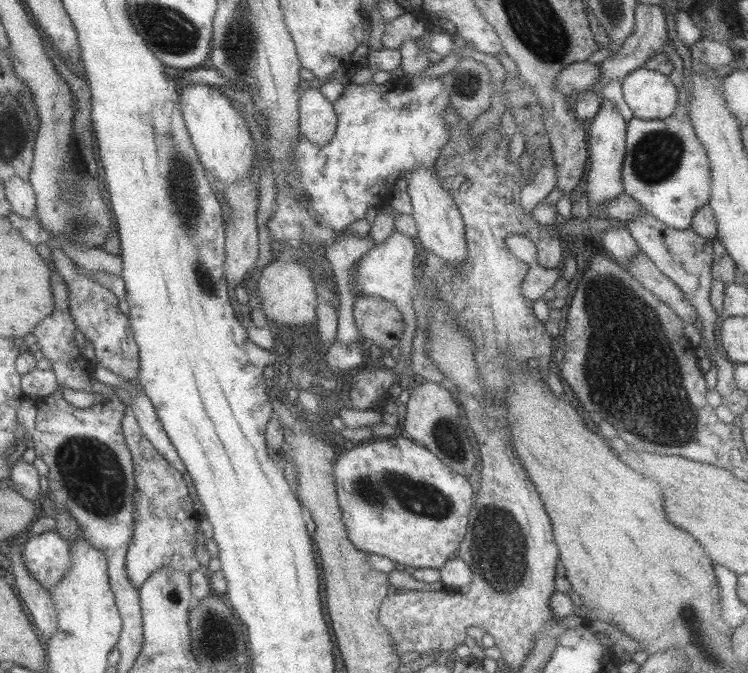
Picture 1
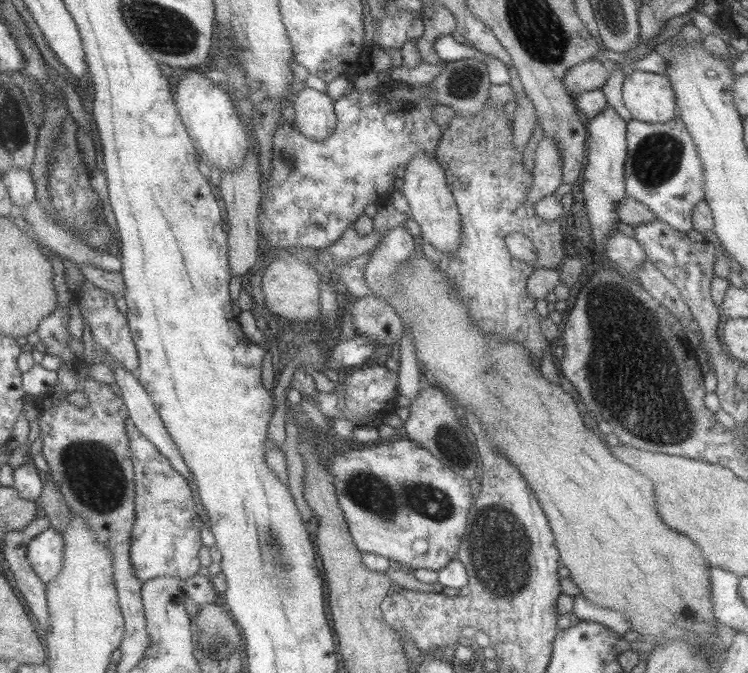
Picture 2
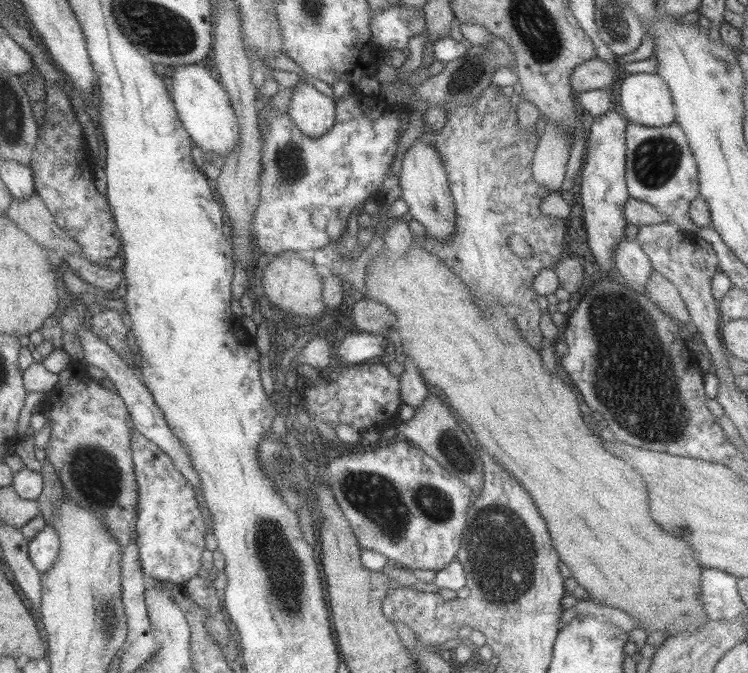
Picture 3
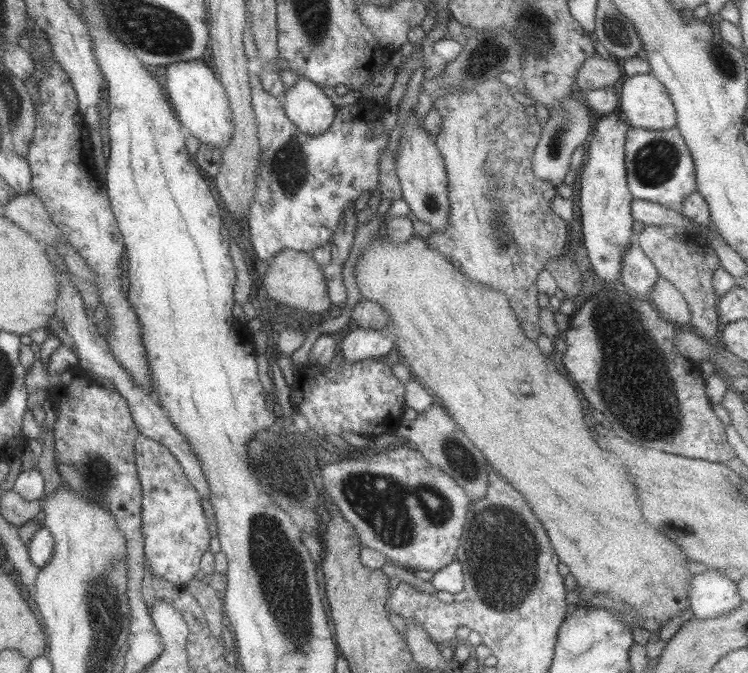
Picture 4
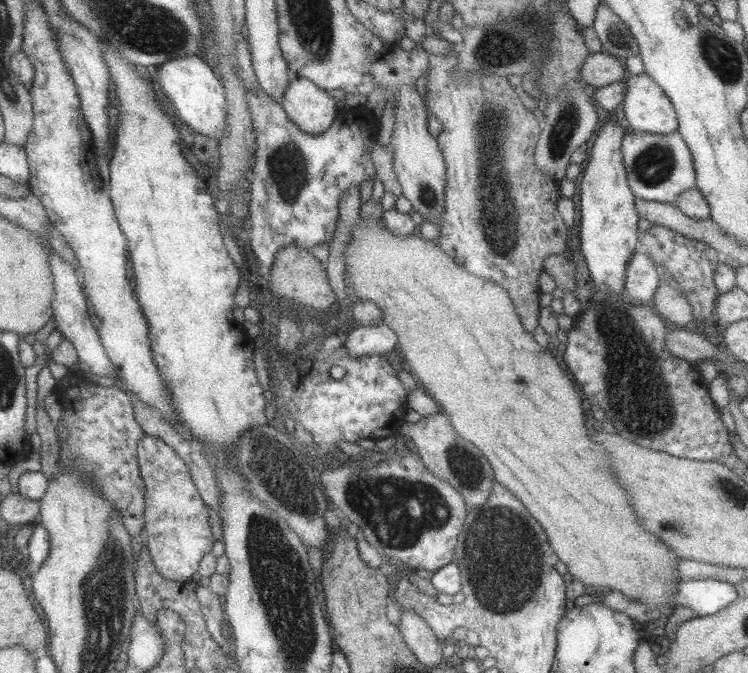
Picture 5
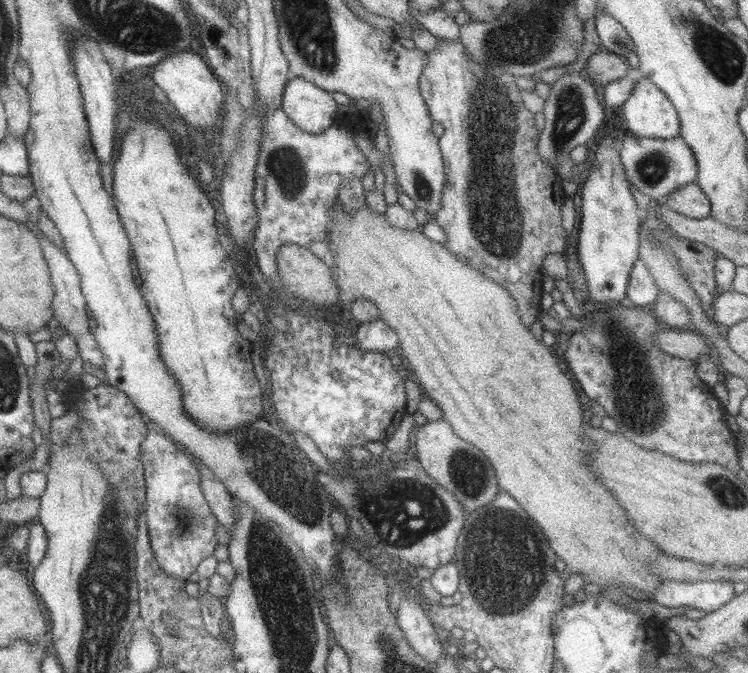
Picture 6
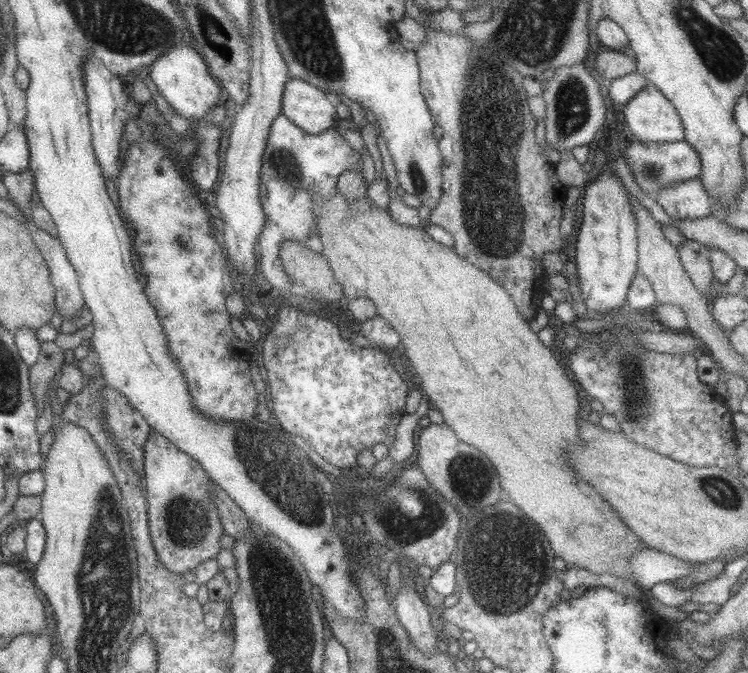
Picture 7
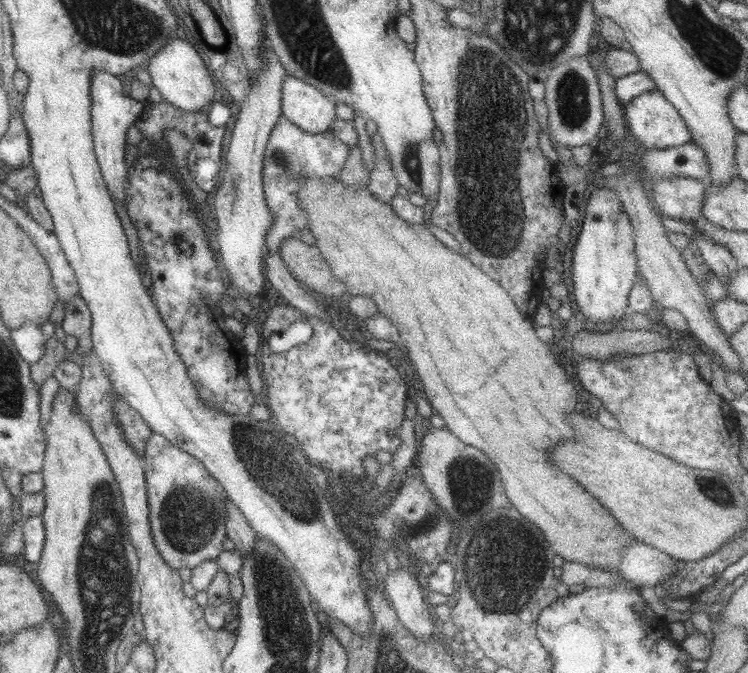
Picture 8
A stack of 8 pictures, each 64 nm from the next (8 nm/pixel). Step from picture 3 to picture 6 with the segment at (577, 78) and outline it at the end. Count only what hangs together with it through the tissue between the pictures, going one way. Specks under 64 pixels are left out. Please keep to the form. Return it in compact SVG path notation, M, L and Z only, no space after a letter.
M599 49L587 59L584 75L597 88L609 82L617 81L631 73L625 57Z

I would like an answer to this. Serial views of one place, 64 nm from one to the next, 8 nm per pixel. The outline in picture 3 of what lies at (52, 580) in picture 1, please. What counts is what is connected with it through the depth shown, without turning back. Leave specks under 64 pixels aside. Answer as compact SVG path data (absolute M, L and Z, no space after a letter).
M45 525L28 542L28 556L31 565L39 575L43 575L51 569L59 553L59 537L51 525Z

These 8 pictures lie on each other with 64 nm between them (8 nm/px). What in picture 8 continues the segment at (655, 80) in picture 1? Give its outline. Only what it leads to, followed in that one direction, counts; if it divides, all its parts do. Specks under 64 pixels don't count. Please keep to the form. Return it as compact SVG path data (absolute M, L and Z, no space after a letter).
M655 89L639 94L623 105L626 126L639 145L645 149L667 149L691 143L691 135L677 110Z

